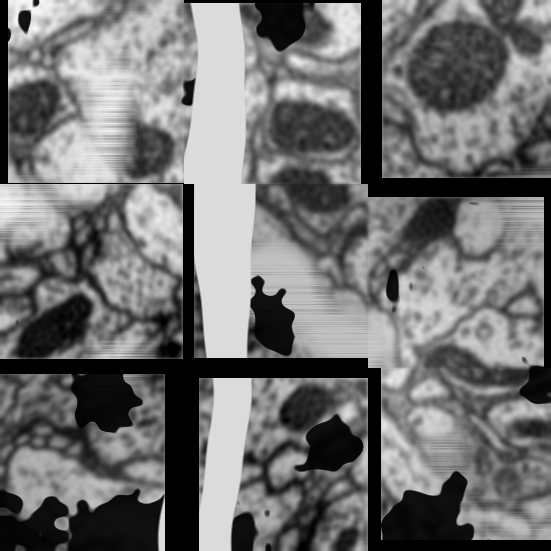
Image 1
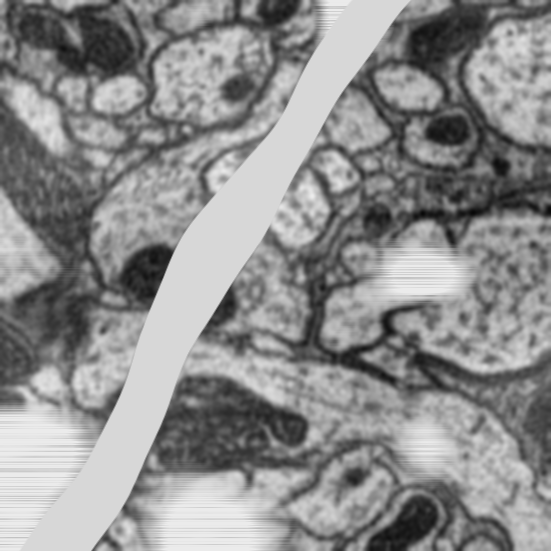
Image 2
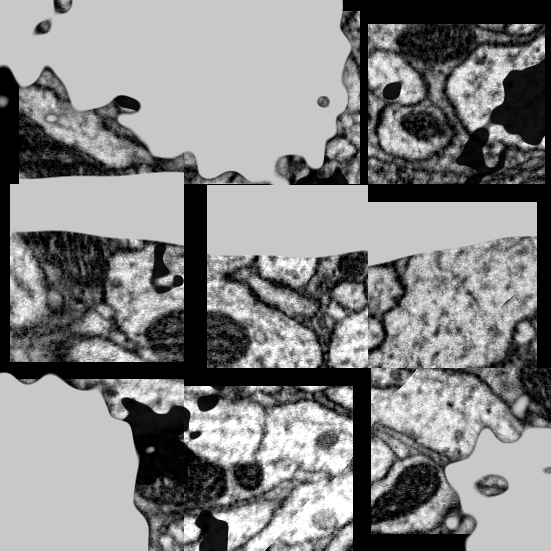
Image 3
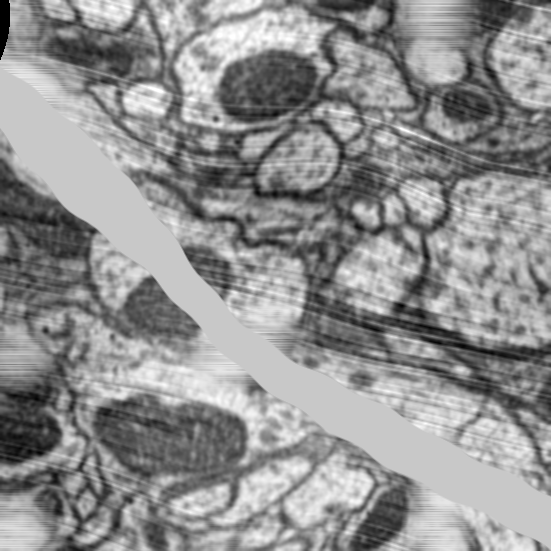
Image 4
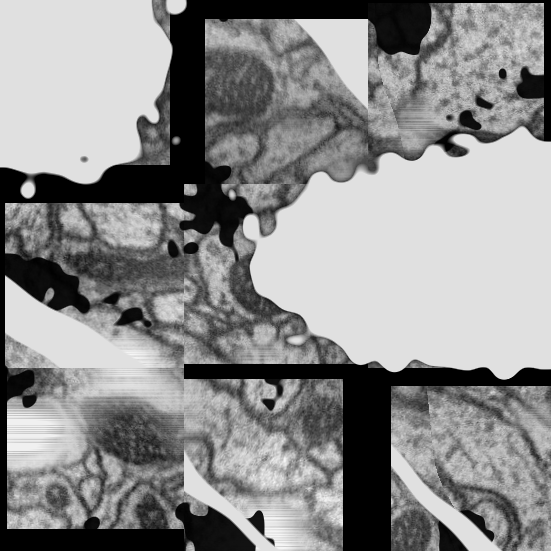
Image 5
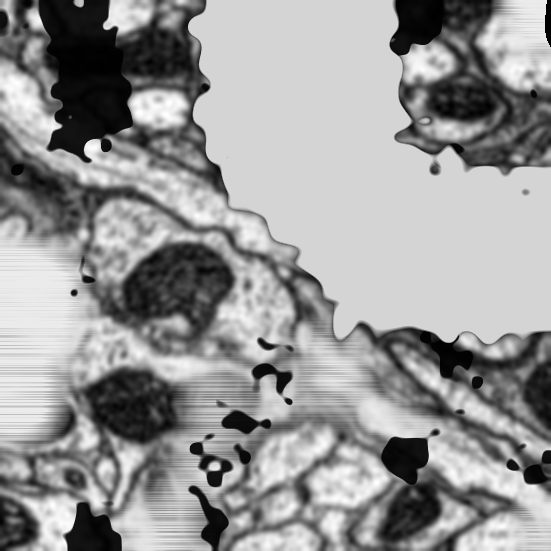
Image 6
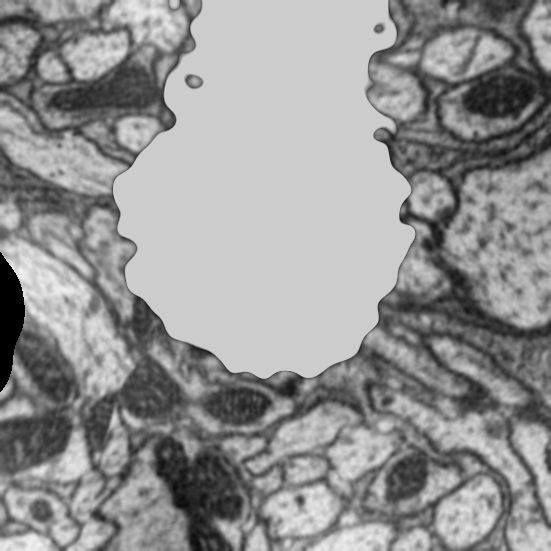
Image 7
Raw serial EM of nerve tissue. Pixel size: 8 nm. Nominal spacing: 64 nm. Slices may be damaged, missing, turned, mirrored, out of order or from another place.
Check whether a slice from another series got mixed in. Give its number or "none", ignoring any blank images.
1

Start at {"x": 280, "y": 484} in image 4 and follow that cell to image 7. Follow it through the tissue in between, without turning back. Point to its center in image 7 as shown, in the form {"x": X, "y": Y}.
{"x": 307, "y": 435}

